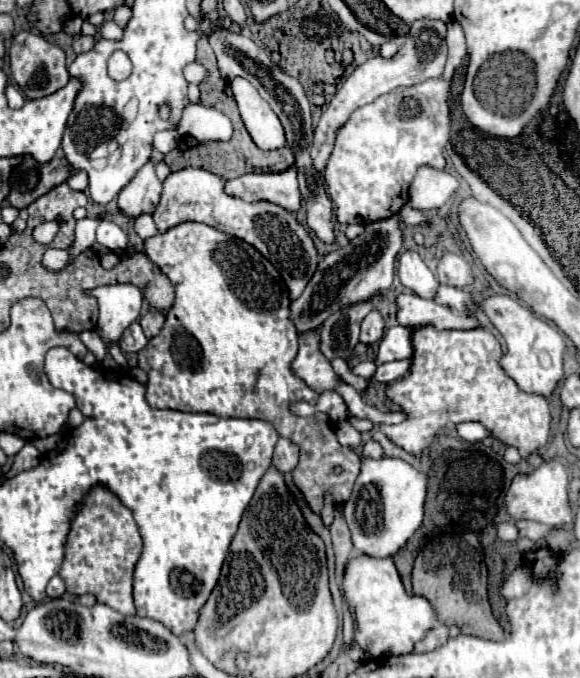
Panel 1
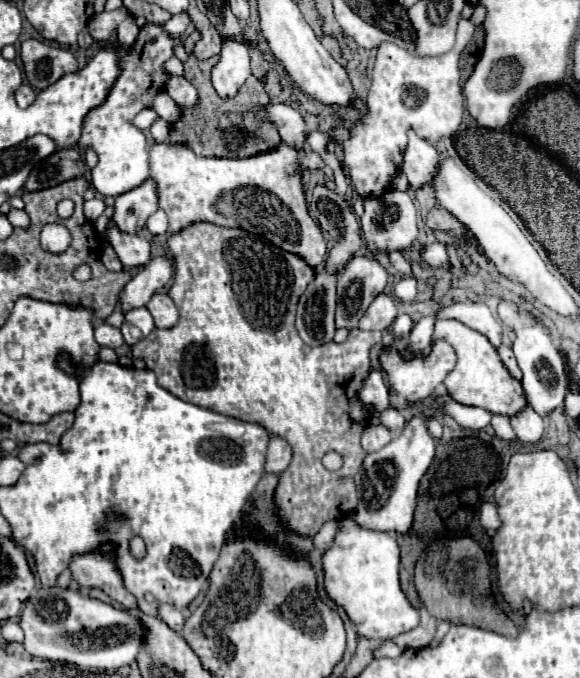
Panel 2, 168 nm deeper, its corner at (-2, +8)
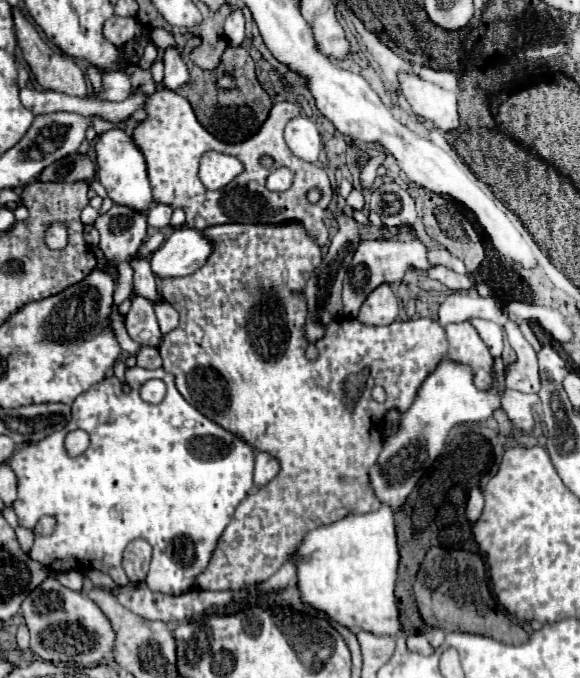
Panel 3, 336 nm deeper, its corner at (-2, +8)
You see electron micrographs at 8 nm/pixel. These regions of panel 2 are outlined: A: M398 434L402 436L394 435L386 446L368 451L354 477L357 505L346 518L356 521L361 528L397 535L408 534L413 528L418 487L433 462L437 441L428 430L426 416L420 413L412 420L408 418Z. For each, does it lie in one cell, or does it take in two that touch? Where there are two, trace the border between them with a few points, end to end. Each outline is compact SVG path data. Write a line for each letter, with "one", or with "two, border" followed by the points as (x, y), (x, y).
A: one

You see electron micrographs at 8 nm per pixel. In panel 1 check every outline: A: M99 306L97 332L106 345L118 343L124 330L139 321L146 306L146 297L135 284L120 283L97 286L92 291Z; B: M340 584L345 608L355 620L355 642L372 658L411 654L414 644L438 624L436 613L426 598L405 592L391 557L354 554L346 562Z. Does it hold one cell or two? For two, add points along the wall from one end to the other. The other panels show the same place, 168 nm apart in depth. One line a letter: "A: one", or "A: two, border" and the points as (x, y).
A: one
B: one

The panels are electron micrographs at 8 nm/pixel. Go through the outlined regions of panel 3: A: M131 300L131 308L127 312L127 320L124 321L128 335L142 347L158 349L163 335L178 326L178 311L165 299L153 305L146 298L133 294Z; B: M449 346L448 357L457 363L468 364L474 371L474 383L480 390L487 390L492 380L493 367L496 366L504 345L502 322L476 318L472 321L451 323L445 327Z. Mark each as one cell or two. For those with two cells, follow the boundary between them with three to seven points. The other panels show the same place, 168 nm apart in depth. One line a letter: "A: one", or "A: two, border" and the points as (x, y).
A: two, border (155, 305), (153, 307), (154, 313), (159, 329), (163, 334)
B: two, border (471, 321), (470, 323), (496, 361)

